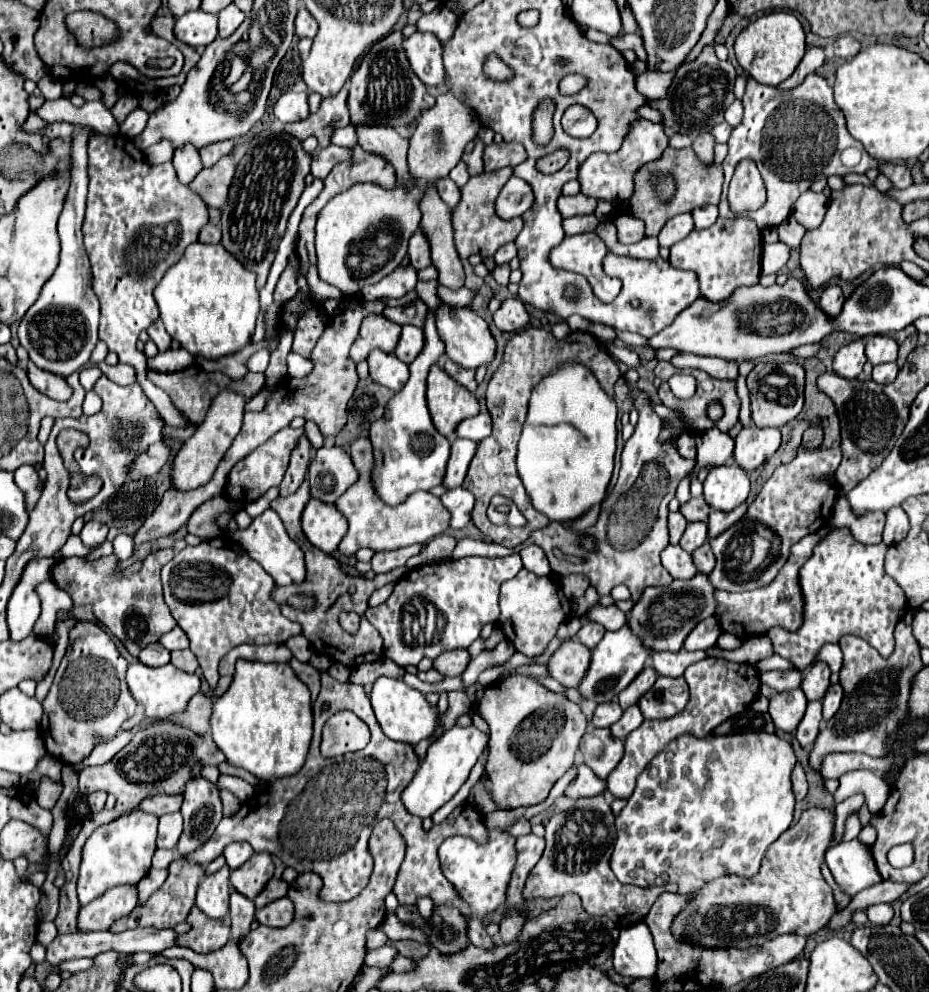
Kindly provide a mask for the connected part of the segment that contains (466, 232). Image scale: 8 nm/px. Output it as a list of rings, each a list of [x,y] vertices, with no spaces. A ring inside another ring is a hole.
[[[505,167],[493,173],[481,173],[477,177],[471,177],[465,187],[461,187],[461,205],[453,211],[453,231],[455,231],[455,247],[459,251],[461,259],[467,259],[469,255],[477,253],[481,257],[493,257],[495,251],[511,241],[521,233],[523,219],[515,217],[509,221],[503,221],[495,213],[495,199],[503,185],[509,181],[513,169]]]

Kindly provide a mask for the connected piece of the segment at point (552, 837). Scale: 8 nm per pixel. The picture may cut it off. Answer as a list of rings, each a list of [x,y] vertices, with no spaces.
[[[603,793],[595,797],[577,799],[569,811],[555,813],[545,825],[545,843],[547,845],[539,863],[533,867],[531,875],[527,877],[523,889],[525,901],[553,899],[553,897],[563,897],[565,893],[575,893],[581,897],[583,909],[587,913],[607,915],[619,927],[627,927],[627,925],[635,925],[637,921],[643,921],[661,893],[665,891],[677,893],[675,883],[641,889],[617,881],[617,877],[609,867],[609,857],[615,843],[615,817]]]

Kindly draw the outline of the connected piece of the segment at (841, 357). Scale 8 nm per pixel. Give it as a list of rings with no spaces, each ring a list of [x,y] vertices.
[[[855,339],[837,351],[837,355],[833,359],[833,369],[837,375],[841,375],[845,379],[855,379],[863,371],[865,361],[867,361],[865,341]]]

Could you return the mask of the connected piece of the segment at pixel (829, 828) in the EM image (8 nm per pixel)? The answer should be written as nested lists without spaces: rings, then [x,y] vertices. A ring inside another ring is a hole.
[[[811,807],[803,811],[801,819],[769,847],[769,853],[761,863],[759,881],[757,877],[751,877],[749,881],[741,881],[739,877],[719,877],[717,881],[705,883],[701,889],[693,893],[689,903],[673,919],[673,937],[677,941],[687,941],[691,945],[699,945],[705,949],[749,949],[763,945],[765,941],[771,941],[783,933],[795,933],[803,937],[817,933],[835,913],[831,887],[821,875],[825,851],[833,835],[833,825],[835,813],[825,807]]]

